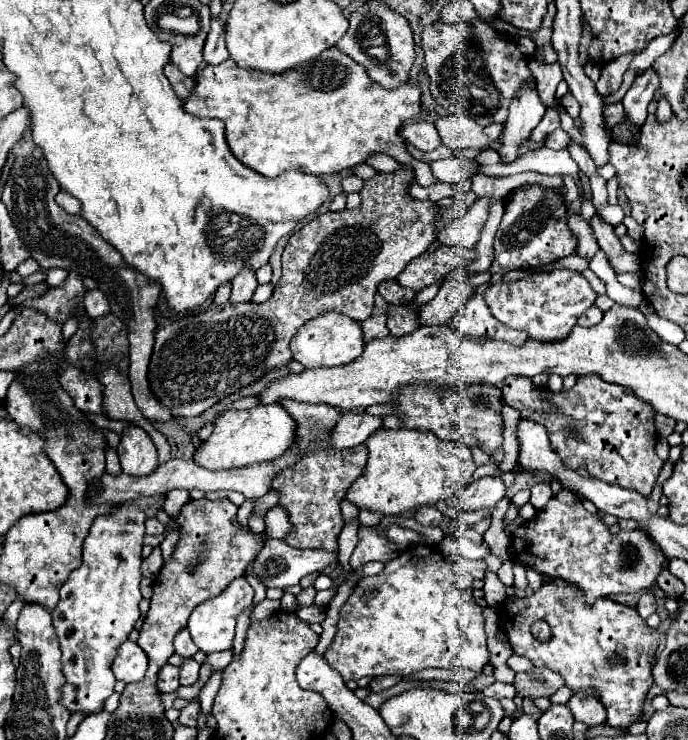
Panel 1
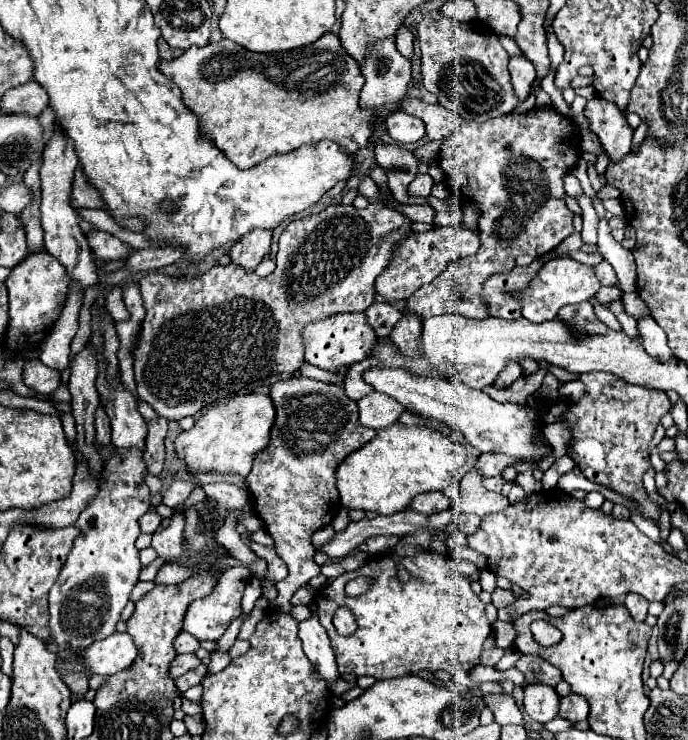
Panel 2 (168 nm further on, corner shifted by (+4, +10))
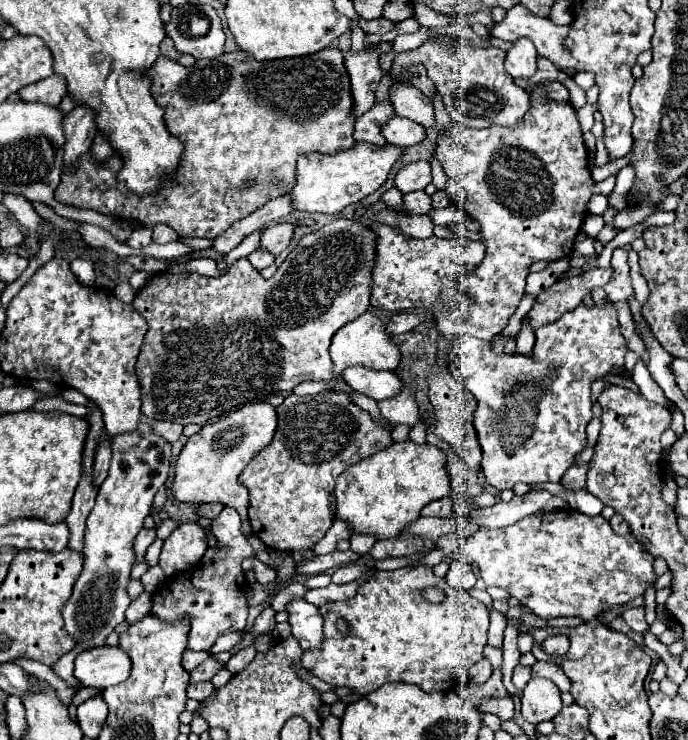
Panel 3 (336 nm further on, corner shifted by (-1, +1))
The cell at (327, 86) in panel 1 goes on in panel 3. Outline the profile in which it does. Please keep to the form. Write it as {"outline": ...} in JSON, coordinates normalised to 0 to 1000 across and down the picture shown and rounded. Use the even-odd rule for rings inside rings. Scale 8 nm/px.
{"outline":[[[471,65],[448,76],[390,84],[372,84],[363,73],[346,68],[337,73],[323,73],[311,81],[288,81],[276,92],[233,76],[215,103],[221,105],[224,135],[241,146],[244,176],[270,195],[270,208],[262,219],[256,243],[250,249],[238,249],[224,265],[198,268],[198,262],[186,262],[186,257],[166,243],[169,232],[174,230],[174,214],[169,214],[169,208],[148,224],[140,224],[134,211],[122,208],[108,235],[90,235],[90,246],[78,262],[84,273],[110,281],[131,281],[145,289],[195,295],[215,308],[235,300],[253,308],[265,322],[288,319],[311,324],[337,300],[366,289],[390,270],[419,259],[424,254],[430,216],[436,208],[485,208],[488,203],[503,203],[517,195],[512,184],[517,157],[512,154],[515,141],[509,103],[491,65]],[[363,243],[369,251],[358,254],[358,246]],[[395,246],[407,246],[407,251],[398,251]]]}

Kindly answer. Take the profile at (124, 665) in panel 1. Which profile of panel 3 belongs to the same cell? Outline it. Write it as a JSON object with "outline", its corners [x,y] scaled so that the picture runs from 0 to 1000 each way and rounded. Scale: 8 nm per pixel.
{"outline":[[[148,873],[131,876],[110,886],[108,892],[108,914],[119,922],[119,927],[157,930],[180,922],[189,914],[192,895],[186,884],[172,873]]]}

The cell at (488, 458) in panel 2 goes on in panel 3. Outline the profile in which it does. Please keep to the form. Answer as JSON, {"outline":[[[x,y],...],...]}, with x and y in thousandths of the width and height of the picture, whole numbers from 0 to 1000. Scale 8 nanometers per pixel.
{"outline":[[[884,403],[881,411],[881,416],[840,414],[837,419],[820,424],[820,430],[779,446],[779,468],[773,481],[718,481],[712,462],[680,457],[677,451],[663,457],[651,497],[695,541],[689,576],[701,603],[701,638],[706,651],[727,665],[744,659],[750,651],[814,651],[820,638],[834,627],[837,614],[849,608],[852,573],[860,565],[858,519],[884,503],[895,505],[895,500],[907,495],[907,478],[913,473],[910,459],[901,451],[892,411]]]}

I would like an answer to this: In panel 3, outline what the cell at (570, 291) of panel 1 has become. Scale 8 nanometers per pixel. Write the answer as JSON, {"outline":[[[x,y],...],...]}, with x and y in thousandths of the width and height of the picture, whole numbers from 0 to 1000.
{"outline":[[[863,362],[849,370],[805,381],[791,397],[782,397],[773,419],[767,422],[767,435],[773,446],[782,446],[799,435],[808,435],[817,424],[840,416],[863,389],[875,389],[887,378],[890,365]]]}

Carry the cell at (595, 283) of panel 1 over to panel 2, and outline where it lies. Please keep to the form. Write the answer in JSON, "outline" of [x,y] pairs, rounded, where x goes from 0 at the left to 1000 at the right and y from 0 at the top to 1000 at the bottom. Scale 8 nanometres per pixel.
{"outline":[[[874,353],[868,361],[865,361],[865,372],[871,374],[874,385],[891,385],[897,377],[894,377],[894,366],[888,364],[888,358],[882,358],[882,353]]]}

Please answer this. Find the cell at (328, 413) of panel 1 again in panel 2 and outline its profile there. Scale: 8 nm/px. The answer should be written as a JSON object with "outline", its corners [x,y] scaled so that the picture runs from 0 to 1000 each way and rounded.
{"outline":[[[423,509],[423,512],[406,515],[394,523],[394,539],[397,539],[400,555],[403,555],[400,574],[394,580],[394,596],[391,596],[388,607],[371,612],[368,634],[356,650],[362,658],[371,696],[382,704],[382,715],[397,726],[403,750],[420,766],[417,782],[411,782],[400,791],[403,807],[400,807],[400,812],[394,812],[394,820],[403,826],[423,826],[426,818],[420,815],[420,809],[426,807],[426,801],[438,791],[449,788],[449,782],[455,782],[467,772],[467,766],[455,758],[458,742],[452,736],[452,723],[461,715],[475,712],[496,688],[493,666],[487,658],[487,634],[507,612],[513,612],[513,609],[525,607],[531,599],[536,599],[548,582],[522,574],[519,545],[513,539],[501,536],[499,523],[493,523],[493,520],[478,520],[478,518],[446,512],[446,509],[435,509],[435,512]]]}

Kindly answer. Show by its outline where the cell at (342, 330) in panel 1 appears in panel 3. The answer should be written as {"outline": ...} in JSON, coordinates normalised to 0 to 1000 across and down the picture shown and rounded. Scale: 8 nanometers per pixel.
{"outline":[[[532,422],[526,430],[506,435],[483,454],[480,484],[485,492],[483,503],[488,508],[494,508],[503,497],[517,495],[517,492],[523,492],[529,497],[541,497],[541,500],[576,500],[576,495],[581,489],[581,476],[578,476],[578,468],[558,449],[558,435],[552,430],[547,430],[541,422]]]}

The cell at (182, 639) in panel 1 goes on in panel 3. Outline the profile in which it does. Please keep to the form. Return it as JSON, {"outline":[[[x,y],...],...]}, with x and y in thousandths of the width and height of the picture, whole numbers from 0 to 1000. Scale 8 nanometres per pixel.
{"outline":[[[267,878],[267,884],[265,884],[265,900],[267,900],[267,905],[282,905],[291,895],[297,895],[299,889],[302,889],[305,884],[302,881],[282,881],[282,878]]]}

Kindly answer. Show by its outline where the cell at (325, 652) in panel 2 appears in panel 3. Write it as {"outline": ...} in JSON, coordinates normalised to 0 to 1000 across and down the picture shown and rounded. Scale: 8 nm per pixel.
{"outline":[[[430,808],[419,816],[419,841],[424,846],[424,857],[433,862],[436,873],[451,878],[465,878],[471,865],[471,838],[459,819],[448,816],[442,808]]]}

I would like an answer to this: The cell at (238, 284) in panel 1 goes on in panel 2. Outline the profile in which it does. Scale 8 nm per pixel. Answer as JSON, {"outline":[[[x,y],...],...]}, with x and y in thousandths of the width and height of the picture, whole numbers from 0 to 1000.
{"outline":[[[368,309],[365,315],[359,315],[359,320],[353,320],[353,326],[344,326],[336,334],[336,339],[333,339],[336,353],[368,366],[382,353],[382,347],[391,342],[394,318],[397,318],[397,312]]]}

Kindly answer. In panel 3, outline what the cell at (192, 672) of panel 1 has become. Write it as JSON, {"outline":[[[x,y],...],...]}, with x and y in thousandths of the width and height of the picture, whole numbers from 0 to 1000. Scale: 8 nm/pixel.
{"outline":[[[291,922],[291,924],[276,924],[273,927],[273,943],[282,943],[282,946],[288,946],[288,949],[294,949],[294,946],[299,946],[308,935],[311,935],[311,927],[308,927],[308,922]]]}

